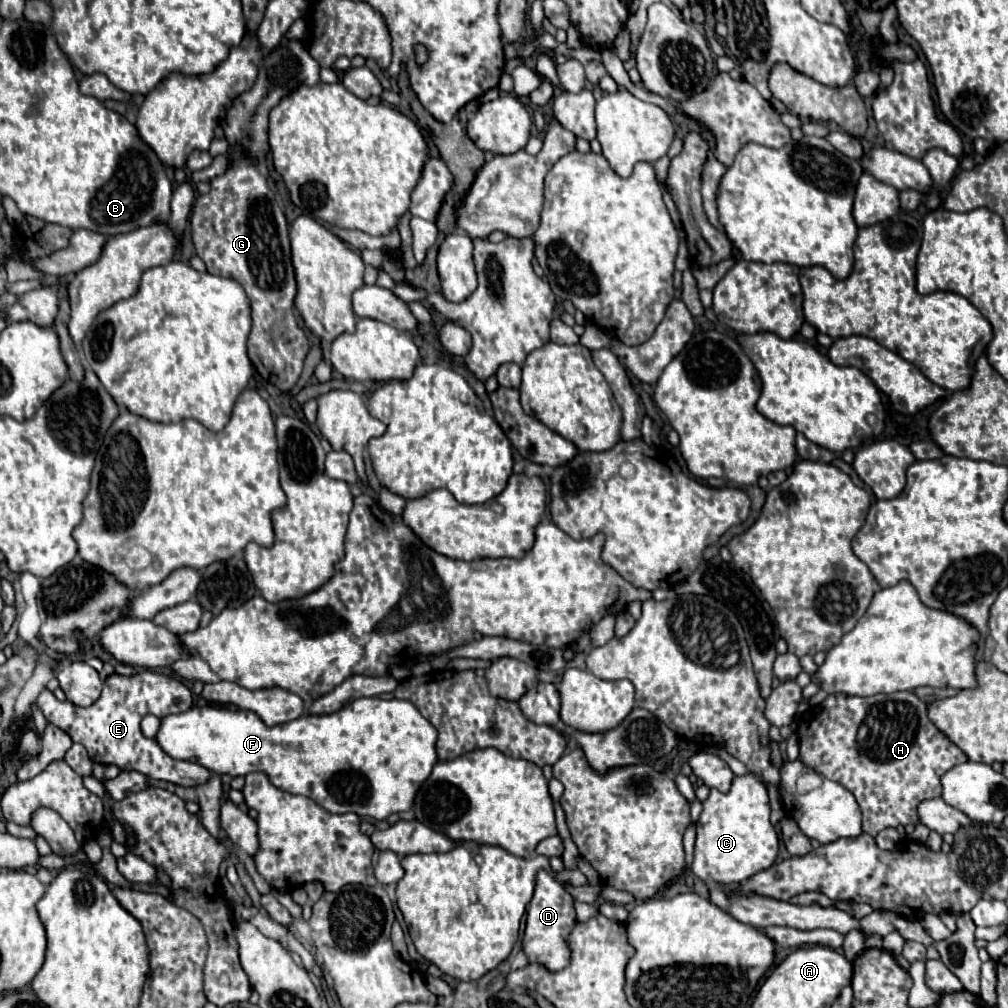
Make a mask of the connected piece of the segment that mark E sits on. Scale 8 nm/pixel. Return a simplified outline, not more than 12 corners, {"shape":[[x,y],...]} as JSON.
{"shape":[[112,673],[90,707],[36,701],[90,759],[148,779],[198,785],[208,769],[174,761],[140,731],[144,715],[192,707],[178,679]]}

